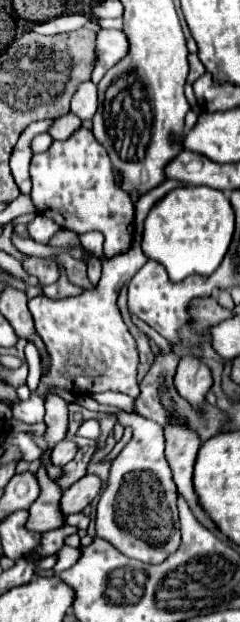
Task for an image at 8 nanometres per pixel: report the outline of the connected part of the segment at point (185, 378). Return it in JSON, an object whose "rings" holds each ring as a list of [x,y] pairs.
{"rings":[[[191,354],[179,360],[175,374],[175,390],[179,392],[181,398],[189,400],[191,404],[203,404],[211,384],[213,384],[211,368],[205,362],[199,362]]]}

